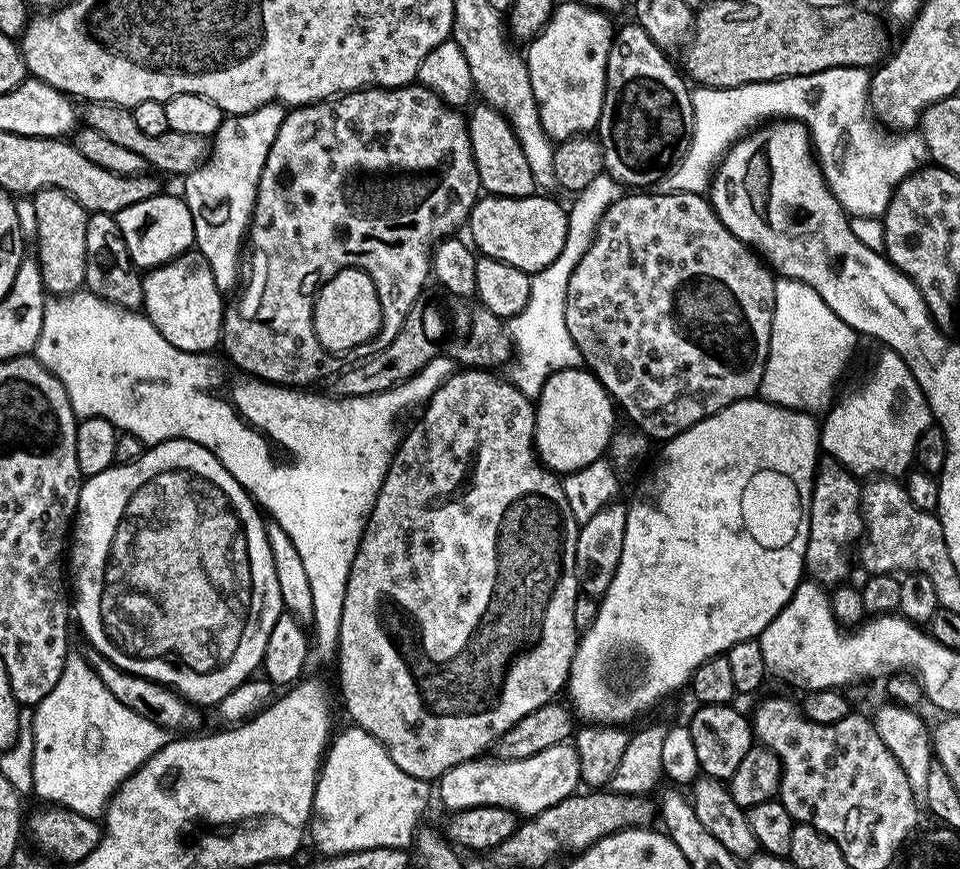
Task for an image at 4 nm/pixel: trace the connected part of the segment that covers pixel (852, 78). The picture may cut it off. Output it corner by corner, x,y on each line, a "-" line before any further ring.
831,68
805,76
787,76
781,80
748,84
744,88
730,88
727,91
704,85
695,87
691,91
690,146
679,166
661,180
661,189
703,195
711,187
714,171
726,151
725,100
736,108
745,104
744,113
740,116
740,124
744,130
769,118
804,125
808,129
808,139
812,141
820,173
849,217
861,216
864,220
871,216
883,217
896,187
917,171
929,159
929,155
924,137
919,131
904,130
893,134
881,127
868,103
869,79
869,73
863,68

